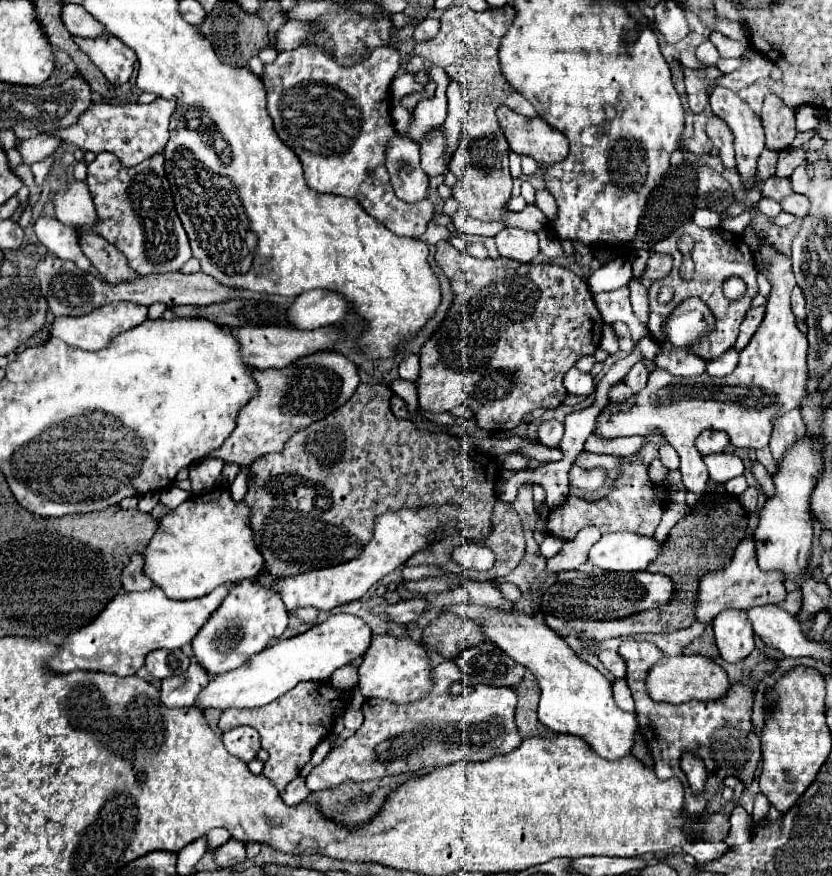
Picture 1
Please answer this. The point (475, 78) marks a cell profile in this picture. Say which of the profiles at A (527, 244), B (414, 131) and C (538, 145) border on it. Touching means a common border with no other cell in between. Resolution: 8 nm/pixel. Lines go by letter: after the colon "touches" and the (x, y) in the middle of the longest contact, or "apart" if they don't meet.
A: touches (521, 228)
B: touches (444, 70)
C: touches (500, 125)

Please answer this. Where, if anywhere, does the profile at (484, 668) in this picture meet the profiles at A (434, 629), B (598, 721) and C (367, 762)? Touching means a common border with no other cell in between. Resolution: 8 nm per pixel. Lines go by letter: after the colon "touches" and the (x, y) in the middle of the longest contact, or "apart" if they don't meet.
A: touches (468, 648)
B: touches (506, 654)
C: touches (478, 683)

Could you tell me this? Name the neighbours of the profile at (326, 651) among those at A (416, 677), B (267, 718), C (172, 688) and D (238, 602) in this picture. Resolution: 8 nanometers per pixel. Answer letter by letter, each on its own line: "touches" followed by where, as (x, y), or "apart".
A: touches (369, 645)
B: touches (275, 698)
C: touches (201, 690)
D: touches (241, 664)

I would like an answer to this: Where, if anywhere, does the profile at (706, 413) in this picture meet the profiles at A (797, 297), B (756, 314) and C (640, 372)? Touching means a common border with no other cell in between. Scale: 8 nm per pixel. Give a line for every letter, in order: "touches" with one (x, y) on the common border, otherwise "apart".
A: touches (790, 305)
B: touches (757, 328)
C: touches (644, 385)

